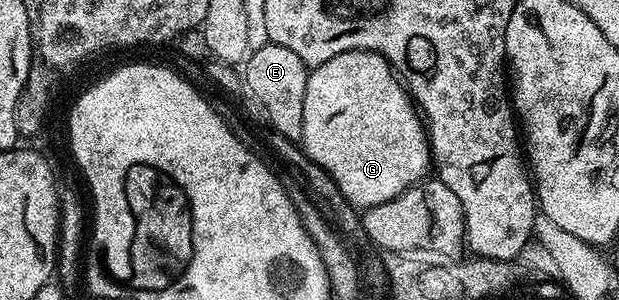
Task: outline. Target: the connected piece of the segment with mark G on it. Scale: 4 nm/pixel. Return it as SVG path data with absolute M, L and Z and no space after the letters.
M365 50L337 54L337 58L329 58L329 62L314 65L307 74L301 148L308 160L332 176L341 193L359 210L397 198L420 183L433 164L424 117L410 91L399 85L398 78L396 69L387 63L385 57Z

